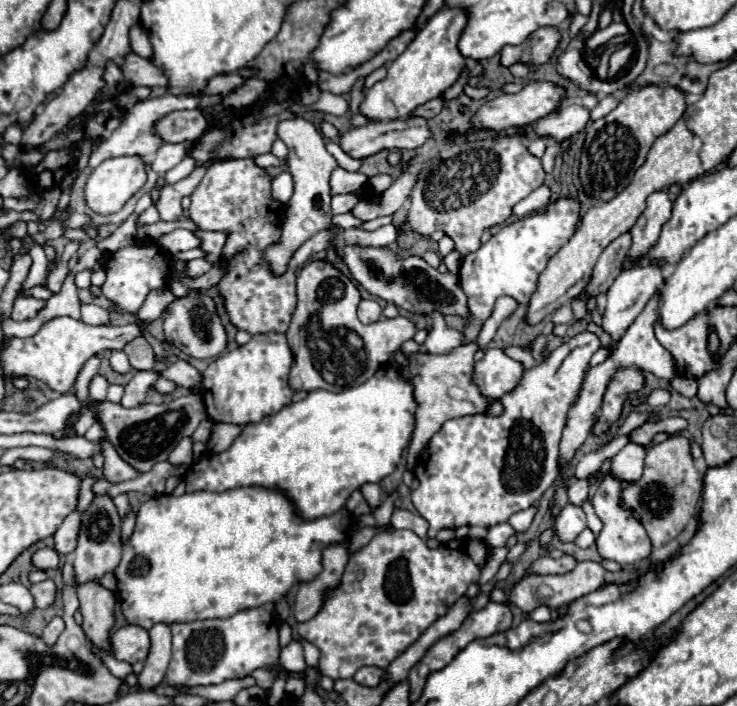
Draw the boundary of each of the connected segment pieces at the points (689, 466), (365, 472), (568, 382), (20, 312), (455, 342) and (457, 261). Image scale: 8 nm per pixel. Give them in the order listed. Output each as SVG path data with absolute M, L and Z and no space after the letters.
M674 435L648 449L644 475L636 483L630 483L628 489L624 489L622 505L634 511L636 519L644 525L652 545L660 547L676 539L696 515L700 491L702 481L690 455L690 441L684 435Z
M384 365L382 369L376 371L376 375L372 379L368 379L366 383L358 385L358 387L352 387L352 389L346 389L346 391L340 391L340 393L332 393L332 391L324 391L324 389L316 389L316 391L310 391L306 399L298 401L298 403L290 403L286 405L282 411L278 411L276 415L270 415L270 417L264 417L260 423L250 423L242 429L240 437L234 441L234 445L220 453L220 455L204 455L198 463L194 463L186 475L186 491L226 491L226 489L236 489L236 487L246 487L246 485L262 485L262 487L272 487L272 489L282 489L284 493L290 495L290 499L296 503L296 511L304 517L304 519L316 519L316 517L324 517L324 515L332 515L336 513L338 509L344 507L344 503L348 501L348 497L360 489L362 485L366 483L380 483L386 475L390 475L398 463L402 461L402 453L412 437L412 431L414 431L414 425L416 425L416 399L414 399L414 391L412 391L412 383L392 365Z
M580 333L572 337L568 343L560 345L550 353L550 357L532 369L528 369L520 381L520 385L502 395L500 401L504 405L504 413L500 417L484 417L484 415L468 415L450 419L442 425L442 429L430 439L424 451L422 469L414 469L416 479L420 481L418 489L412 491L412 503L416 511L428 521L428 537L436 537L436 533L444 527L456 529L460 525L484 525L492 527L508 521L512 513L524 511L532 507L542 493L556 481L560 475L560 439L568 421L568 411L578 399L584 369L592 353L596 353L600 341L594 333Z
M18 296L15 299L11 319L14 321L26 321L26 319L32 319L38 309L42 309L44 301L38 301L38 299L30 299L30 297Z
M430 313L432 323L436 325L436 335L428 335L424 347L428 353L448 353L454 351L458 345L462 345L462 333L458 329L452 329L446 325L444 315Z
M453 250L449 255L443 258L443 262L446 265L448 271L454 274L458 274L460 265L463 257L458 253L458 251Z

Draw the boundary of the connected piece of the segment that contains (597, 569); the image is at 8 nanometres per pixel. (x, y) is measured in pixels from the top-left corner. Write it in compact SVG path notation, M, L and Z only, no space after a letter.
M584 561L584 563L576 563L576 567L564 575L528 575L524 577L520 583L516 583L510 591L510 601L520 607L522 611L530 613L534 607L538 605L548 605L548 607L566 607L568 603L572 603L574 599L598 589L604 583L628 583L638 575L638 571L618 571L618 573L610 573L606 571L600 563L596 561Z

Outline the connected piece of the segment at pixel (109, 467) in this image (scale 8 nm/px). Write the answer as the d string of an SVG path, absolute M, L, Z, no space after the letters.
M104 441L104 445L102 445L102 455L106 457L106 461L104 461L106 479L110 479L110 481L130 481L130 479L136 479L140 475L130 463L124 463L124 459L120 459L116 449L108 441Z

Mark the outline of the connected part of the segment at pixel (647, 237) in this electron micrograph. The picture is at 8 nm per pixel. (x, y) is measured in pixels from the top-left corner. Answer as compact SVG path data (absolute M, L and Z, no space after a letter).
M666 191L652 193L646 203L646 211L640 215L636 225L632 227L632 247L628 251L628 259L636 259L636 255L644 255L652 243L660 237L660 227L670 219L672 203L666 195Z

